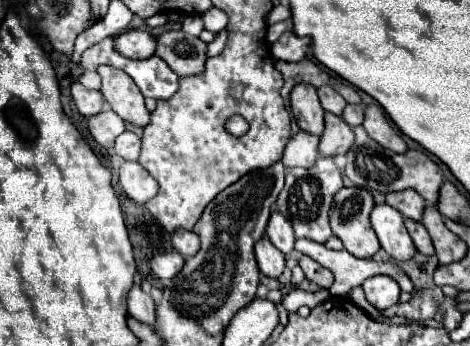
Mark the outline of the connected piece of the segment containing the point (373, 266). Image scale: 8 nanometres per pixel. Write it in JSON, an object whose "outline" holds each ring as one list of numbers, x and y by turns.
{"outline":[[297,239,297,241,295,241,295,249,301,251,303,255,309,255,311,259,315,259,317,263,321,263,323,267,327,267,327,269,333,273,335,281,333,281,333,287,329,289,329,293,331,293,333,297,345,297,353,287,363,285,365,279,375,277,375,275,389,275,389,277,393,277,393,279,399,283,401,291,407,291,407,293,413,291,411,279,409,279,395,263,379,263,379,261,373,261,373,259,359,259,359,257,351,255,351,253,345,251,345,249,343,249,343,251,331,251,331,249,327,249,323,243,315,243,315,241,311,241,311,239]]}

